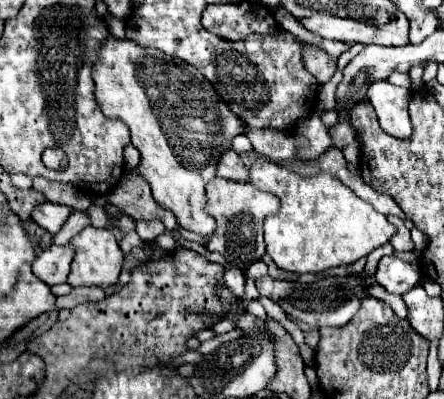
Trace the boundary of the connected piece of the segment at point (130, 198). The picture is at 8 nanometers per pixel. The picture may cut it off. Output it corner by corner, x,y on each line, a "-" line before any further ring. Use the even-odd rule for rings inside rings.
128,171
126,179
108,195
110,203
114,207
118,207
122,213
130,215
132,219
158,219
166,225
168,231
176,229
176,217
172,215
172,211
160,207
152,193
150,193
150,185
142,179
136,177
136,171

